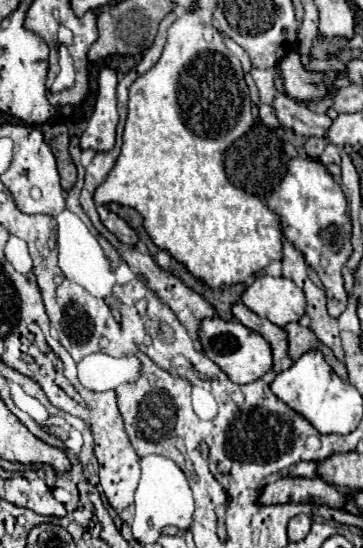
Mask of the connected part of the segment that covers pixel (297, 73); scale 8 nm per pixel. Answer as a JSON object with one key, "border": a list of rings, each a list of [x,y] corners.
{"border":[[[290,51],[280,59],[278,75],[284,85],[284,95],[298,103],[334,97],[338,91],[338,71],[308,71],[300,61],[298,51]]]}

